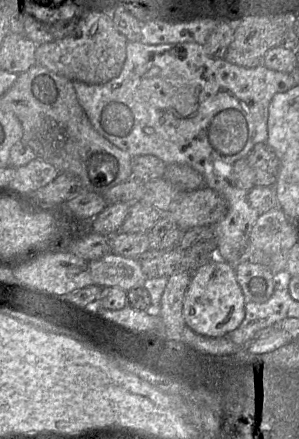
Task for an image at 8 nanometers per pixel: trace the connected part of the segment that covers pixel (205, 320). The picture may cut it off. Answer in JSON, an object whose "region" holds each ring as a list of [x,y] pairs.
{"region":[[[218,257],[209,260],[191,274],[183,301],[183,318],[194,332],[208,336],[222,336],[236,329],[245,317],[245,297],[239,286],[234,265]]]}

